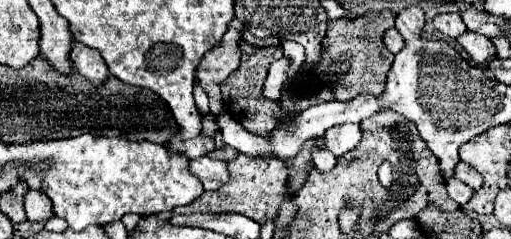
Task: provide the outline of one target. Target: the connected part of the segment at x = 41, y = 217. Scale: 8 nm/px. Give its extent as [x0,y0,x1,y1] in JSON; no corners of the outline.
[25,191,55,221]

